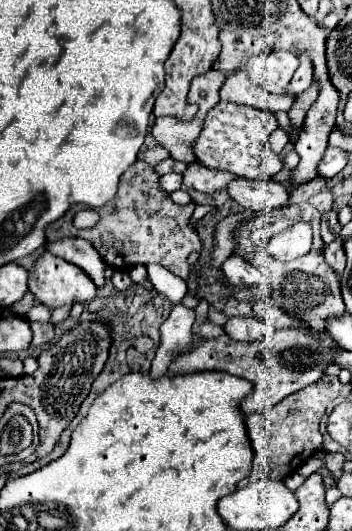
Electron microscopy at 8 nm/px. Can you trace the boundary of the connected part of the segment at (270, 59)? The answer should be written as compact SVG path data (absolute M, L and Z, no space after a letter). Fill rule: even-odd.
M272 51L248 59L246 73L252 83L272 95L288 95L288 83L298 69L298 57L290 51ZM286 91L286 93L284 93Z

